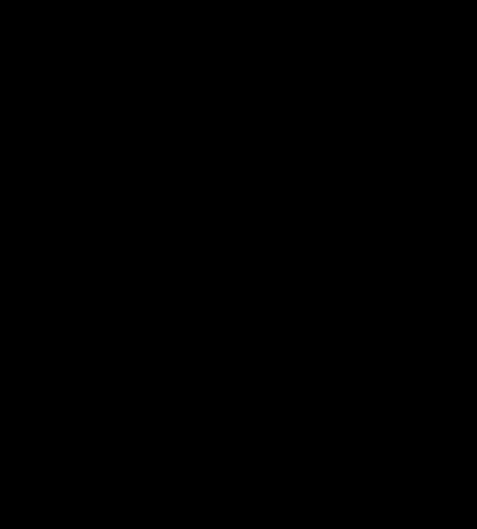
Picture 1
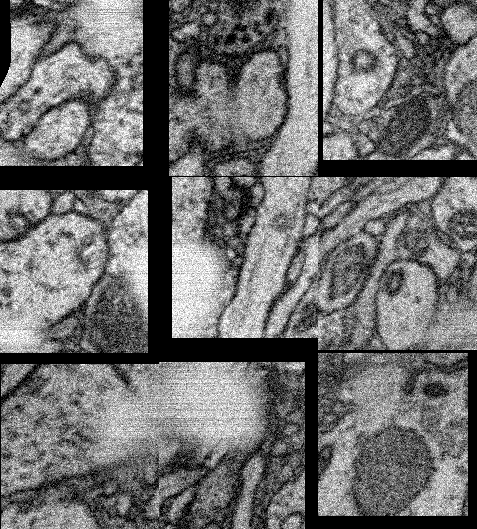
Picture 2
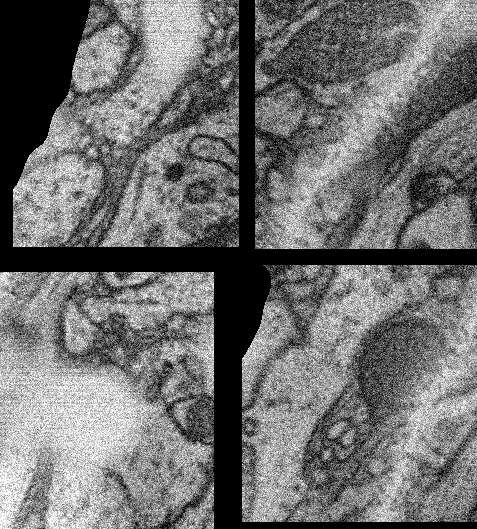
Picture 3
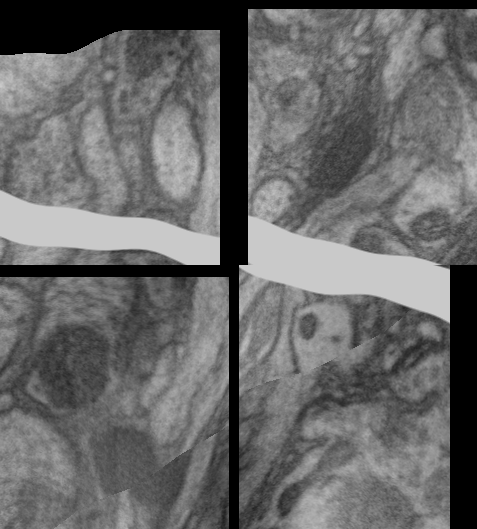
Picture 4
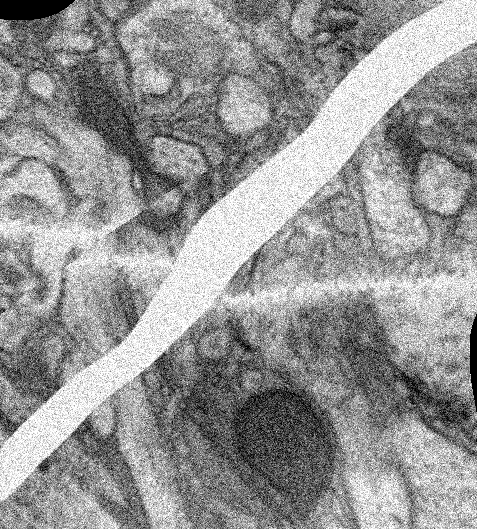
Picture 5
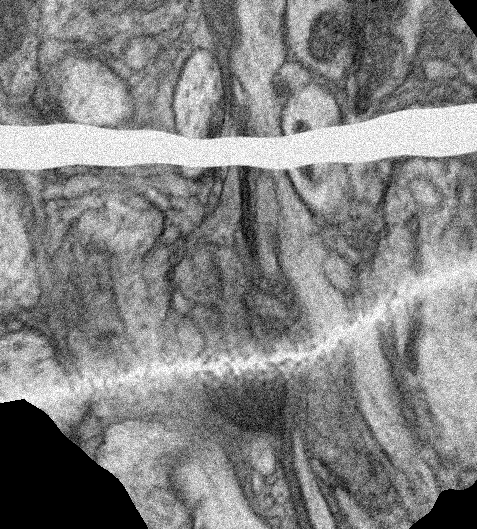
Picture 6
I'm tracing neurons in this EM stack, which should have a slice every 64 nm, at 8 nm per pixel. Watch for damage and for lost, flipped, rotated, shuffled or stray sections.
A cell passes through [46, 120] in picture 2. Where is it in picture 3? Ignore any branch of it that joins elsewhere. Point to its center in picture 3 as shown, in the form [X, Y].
[94, 63]

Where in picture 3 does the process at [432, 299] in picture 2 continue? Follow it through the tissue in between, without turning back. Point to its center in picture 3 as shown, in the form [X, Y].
[439, 241]

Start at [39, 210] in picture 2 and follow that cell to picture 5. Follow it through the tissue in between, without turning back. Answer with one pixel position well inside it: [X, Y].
[470, 220]

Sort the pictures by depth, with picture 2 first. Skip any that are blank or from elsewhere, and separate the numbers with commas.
2, 4, 6, 5, 3

